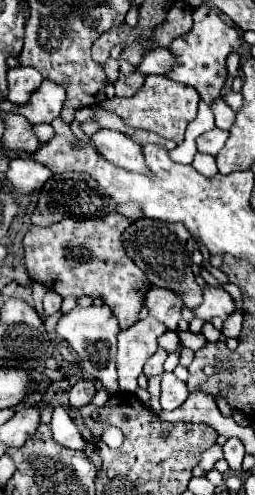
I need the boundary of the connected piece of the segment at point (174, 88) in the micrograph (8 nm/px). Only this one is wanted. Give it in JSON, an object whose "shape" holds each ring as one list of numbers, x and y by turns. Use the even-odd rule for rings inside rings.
{"shape":[[151,74,151,76,147,76,147,80,143,82,143,86,139,88,139,92,135,96,129,96,129,98,115,96,113,100,101,102,101,106,115,112,127,126,151,130,151,132,157,132,163,138,169,138,169,140,181,144,183,134,187,130,187,124,191,120,195,120,195,116,197,116,199,100,201,98,199,98,195,88,191,88,187,84,179,84,179,82,175,82,167,76]]}

